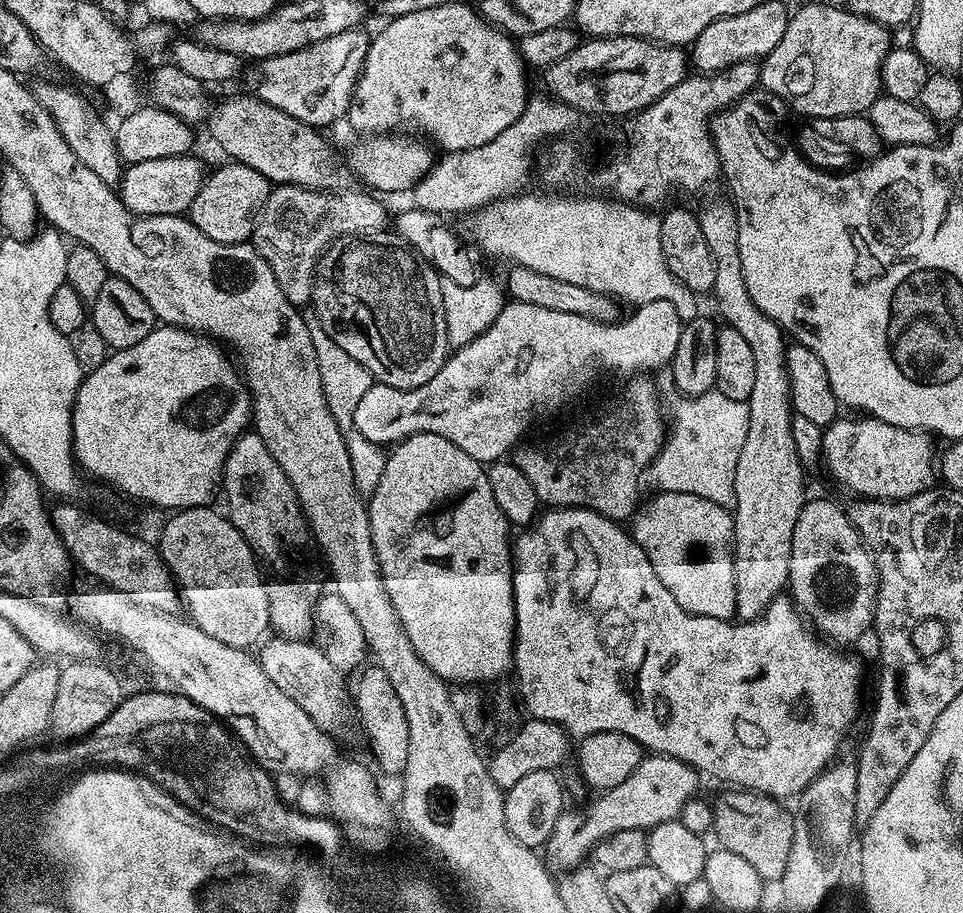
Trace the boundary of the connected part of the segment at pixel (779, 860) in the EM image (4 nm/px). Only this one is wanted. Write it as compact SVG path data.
M728 790L711 805L713 824L710 832L716 835L715 843L750 862L766 882L779 881L794 846L794 816L780 804L783 803L779 799L751 790Z

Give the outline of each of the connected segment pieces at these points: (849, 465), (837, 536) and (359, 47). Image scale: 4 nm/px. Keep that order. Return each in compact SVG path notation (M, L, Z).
M837 418L824 429L824 437L822 438L822 464L823 467L828 467L828 472L841 484L844 488L849 488L850 491L856 492L857 497L867 498L870 500L905 500L911 496L917 496L920 492L925 492L930 487L933 487L934 481L937 479L938 472L934 465L938 460L938 452L932 449L934 443L933 437L926 432L918 432L910 428L899 428L893 424L887 424L881 420L873 420L871 418L856 418L860 420L843 420Z
M809 499L802 506L802 514L798 514L798 522L794 522L794 538L790 542L790 570L786 585L800 615L827 643L833 646L856 644L867 632L869 635L873 627L878 585L880 578L876 574L876 564L864 547L858 530L850 522L847 511L843 507L839 508L832 500Z
M351 28L342 34L334 34L334 38L322 38L322 42L314 42L314 46L294 50L294 54L259 61L260 73L256 76L254 94L259 100L290 114L290 118L298 118L298 122L311 124L317 130L323 129L323 124L343 121L366 62L369 43L369 33Z

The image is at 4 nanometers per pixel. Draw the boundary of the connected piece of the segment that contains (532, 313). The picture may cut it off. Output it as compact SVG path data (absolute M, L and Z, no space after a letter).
M659 300L641 304L633 312L636 312L633 316L625 315L614 324L603 324L594 318L582 318L582 314L562 314L559 310L545 310L543 306L505 303L488 329L469 344L459 345L430 382L410 390L373 382L366 394L362 394L358 406L354 406L352 426L362 438L366 438L366 442L381 446L395 446L419 432L442 434L450 438L454 446L466 450L470 458L487 466L507 457L523 441L520 439L535 416L570 403L599 376L617 372L623 378L632 378L637 374L651 373L651 368L671 365L678 350L678 338L684 329L678 310L674 310L670 302Z

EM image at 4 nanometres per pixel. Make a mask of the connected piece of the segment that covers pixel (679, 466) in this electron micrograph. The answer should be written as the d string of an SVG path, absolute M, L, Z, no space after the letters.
M715 390L701 396L690 396L679 401L676 413L670 416L670 431L664 445L652 460L650 480L656 492L677 492L678 494L698 494L718 506L731 509L736 503L734 498L734 470L738 466L738 454L746 443L746 434L750 426L748 405L743 400L726 398L726 394Z

